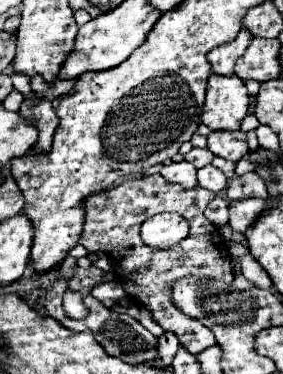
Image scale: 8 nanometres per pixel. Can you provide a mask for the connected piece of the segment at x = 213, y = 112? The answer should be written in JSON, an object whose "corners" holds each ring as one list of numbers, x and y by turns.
{"corners":[[211,74,207,80,207,96,203,104,201,122,217,130,241,130,241,122,247,116,249,94,241,78]]}

